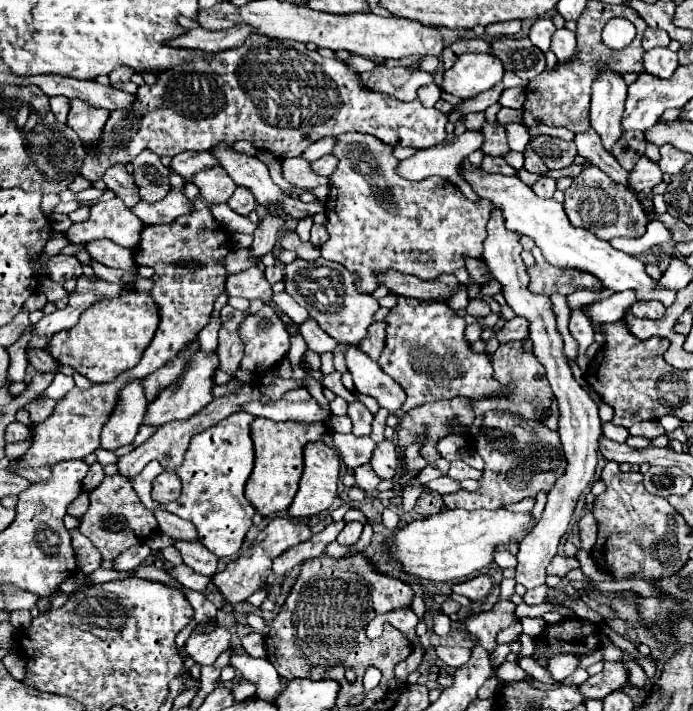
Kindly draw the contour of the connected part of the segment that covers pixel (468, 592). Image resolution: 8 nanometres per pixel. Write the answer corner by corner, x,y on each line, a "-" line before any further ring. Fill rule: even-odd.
480,574
480,576
476,576
472,580
466,580
466,582
452,584
452,592
468,596
472,602
484,600
490,594
490,588
492,588
492,582
490,582
490,578
486,574

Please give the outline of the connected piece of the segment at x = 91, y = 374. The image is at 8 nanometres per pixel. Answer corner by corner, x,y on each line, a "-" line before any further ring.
122,290
122,296
116,300
100,300
94,302
90,308
86,308
78,320
76,326
62,330
58,334
52,336
50,344
48,344
48,352
60,362
60,364
68,364
72,366
78,374
86,376
92,384
104,384
114,380
118,374
122,374
124,370
134,368
144,350
148,348
148,344
154,338
154,332
158,328
158,308
156,304
152,304
150,292
132,292
132,290

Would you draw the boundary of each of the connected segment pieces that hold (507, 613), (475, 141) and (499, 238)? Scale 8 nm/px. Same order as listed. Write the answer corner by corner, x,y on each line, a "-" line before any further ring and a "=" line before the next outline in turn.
502,580
500,584
500,598
494,604
492,610
488,612
480,612
476,616
470,616
466,620
466,630
476,636
476,642
480,646
484,646
488,650
488,654
492,654
498,646
496,636
500,630
518,624
518,616
514,616
514,608
516,604
510,602
510,596
514,594
514,580
=
466,130
458,138
448,138
424,152
410,156
408,160
402,160
398,172
400,176
408,180
422,180
426,176
442,176
454,186
458,186
460,162
474,150
480,150
482,142
484,142
484,136
480,130
=
498,206
492,208
490,220
488,220
488,238
484,240
484,262
488,264
492,276
502,284
502,294
506,298
506,304
514,310
516,316
524,316
532,322
530,330
530,340
534,344
534,356
538,362
546,368
548,382
554,390
554,396
558,398
558,410
560,410
560,420
558,420
558,432
562,438
562,448
566,454
566,472
564,476
554,484
554,488
548,492
548,504
542,512
542,518
534,526
534,530
520,542
518,550
518,566
516,566
516,582
522,584
526,590
536,588
546,582
546,566
550,560
556,556
560,538
566,534
572,512
578,504
580,494
588,488
588,484
594,478
596,472
596,454
598,454
598,438
602,436
600,428
600,416
598,416
598,404
584,392
584,388
576,382
572,376
572,370
568,368
568,360
562,350
562,338
556,330
556,320
552,314
552,304
548,296
532,294
528,290
528,272
526,266
520,258
522,244
520,244
522,234
512,232
504,226
504,216

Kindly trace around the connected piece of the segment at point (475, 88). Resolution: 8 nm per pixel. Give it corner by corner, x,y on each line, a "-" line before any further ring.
464,54
456,60
452,70
444,72
444,84
440,88
466,100
498,84
502,76
504,66
496,56

